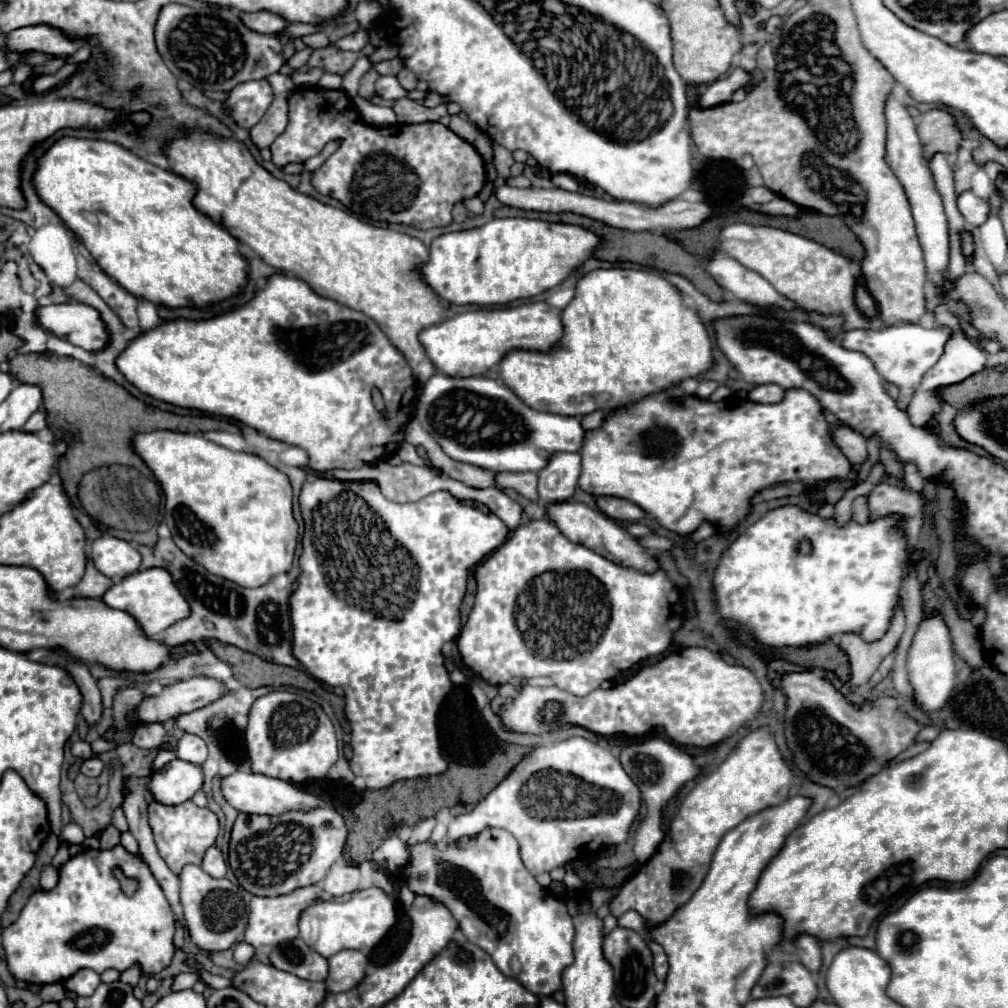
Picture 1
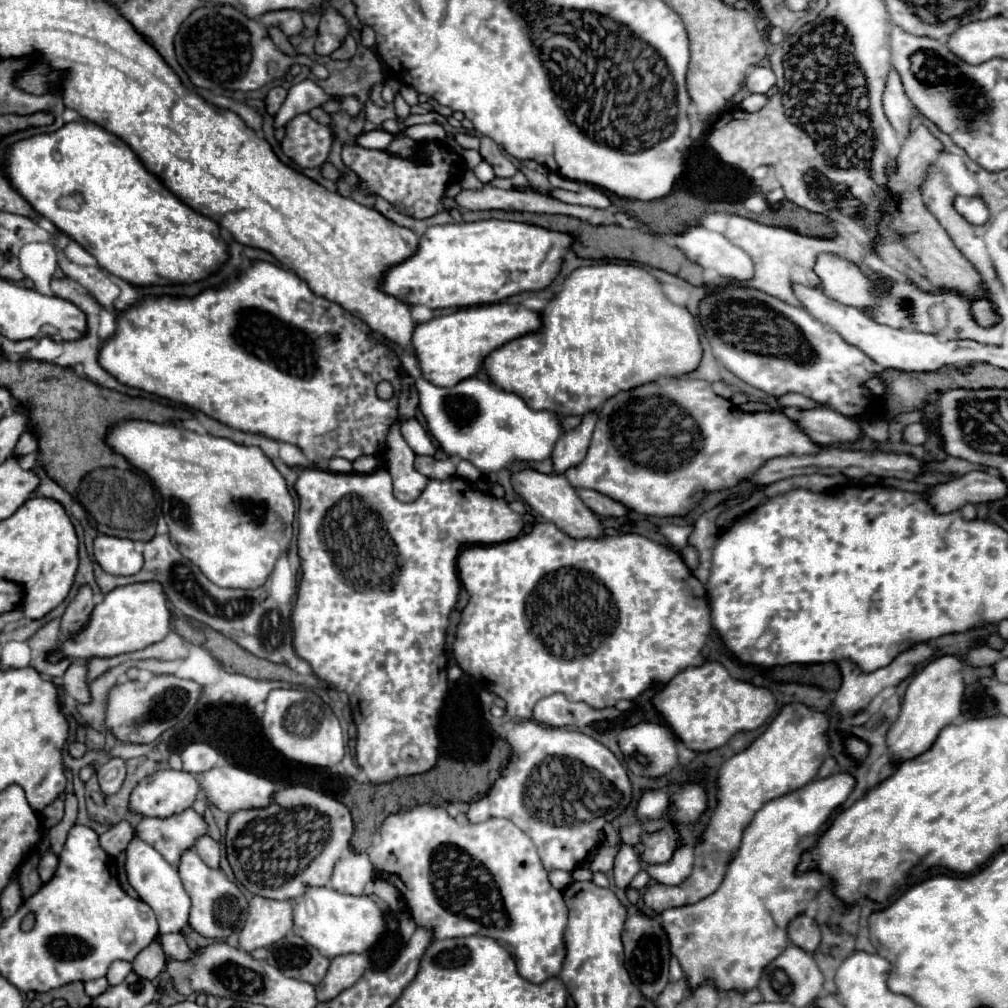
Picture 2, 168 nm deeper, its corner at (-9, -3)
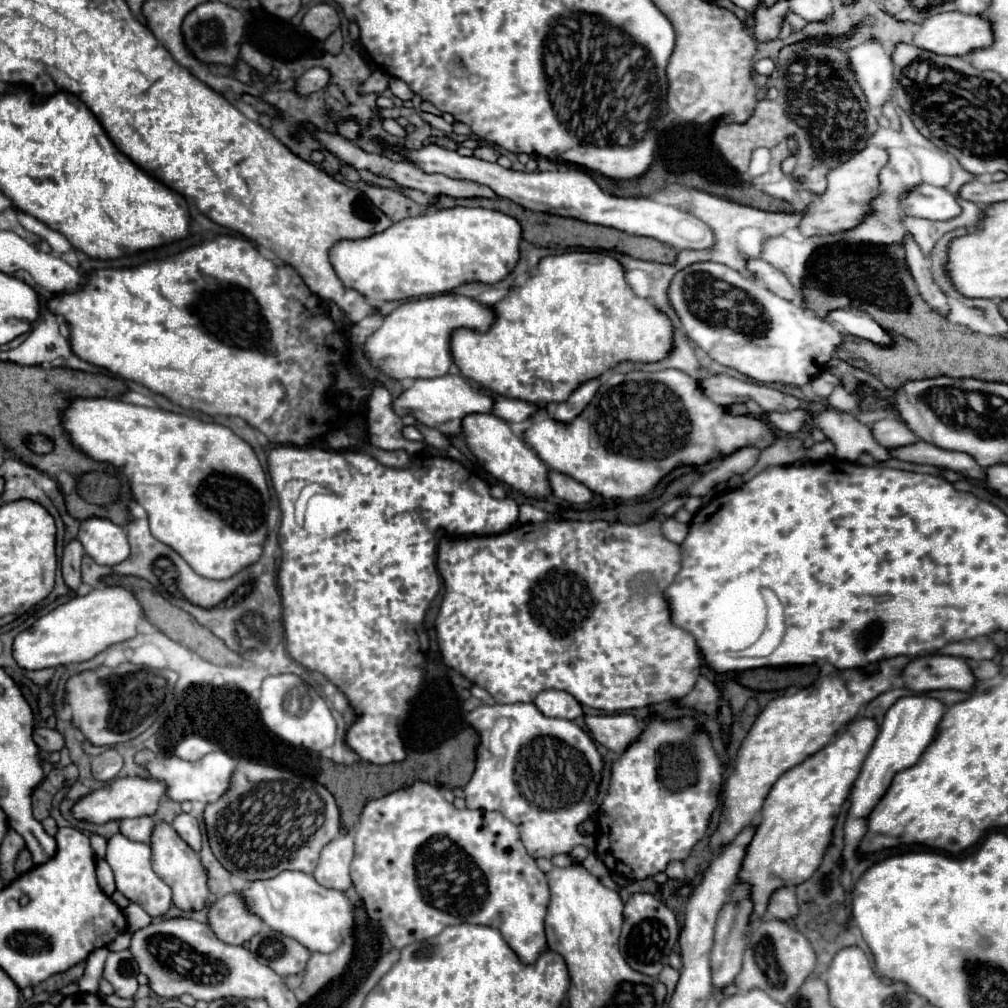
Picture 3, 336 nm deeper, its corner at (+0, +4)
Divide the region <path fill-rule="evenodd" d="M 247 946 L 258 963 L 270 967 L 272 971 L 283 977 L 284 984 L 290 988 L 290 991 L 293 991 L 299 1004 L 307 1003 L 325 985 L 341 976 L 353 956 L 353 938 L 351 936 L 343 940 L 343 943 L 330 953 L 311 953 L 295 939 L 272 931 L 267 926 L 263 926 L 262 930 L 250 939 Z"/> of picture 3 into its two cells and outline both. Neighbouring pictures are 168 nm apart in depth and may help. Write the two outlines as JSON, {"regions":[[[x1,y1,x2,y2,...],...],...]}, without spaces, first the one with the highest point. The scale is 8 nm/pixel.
{"regions":[[[263,926,247,946,258,963,270,967,283,978,305,970,311,955,311,951,295,939,272,931,267,926]],[[353,938,343,940,340,946,327,954,311,953,305,970,283,978,286,987,293,991,299,1004,307,1003,321,989,346,970,353,956]]]}

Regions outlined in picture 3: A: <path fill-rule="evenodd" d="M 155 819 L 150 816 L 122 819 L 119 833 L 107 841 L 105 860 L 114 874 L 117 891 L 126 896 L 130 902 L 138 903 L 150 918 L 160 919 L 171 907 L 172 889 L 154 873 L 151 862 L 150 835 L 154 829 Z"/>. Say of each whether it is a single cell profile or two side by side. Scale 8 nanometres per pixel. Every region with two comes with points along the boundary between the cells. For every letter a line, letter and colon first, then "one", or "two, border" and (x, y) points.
A: two, border (119, 832), (130, 839), (148, 844)

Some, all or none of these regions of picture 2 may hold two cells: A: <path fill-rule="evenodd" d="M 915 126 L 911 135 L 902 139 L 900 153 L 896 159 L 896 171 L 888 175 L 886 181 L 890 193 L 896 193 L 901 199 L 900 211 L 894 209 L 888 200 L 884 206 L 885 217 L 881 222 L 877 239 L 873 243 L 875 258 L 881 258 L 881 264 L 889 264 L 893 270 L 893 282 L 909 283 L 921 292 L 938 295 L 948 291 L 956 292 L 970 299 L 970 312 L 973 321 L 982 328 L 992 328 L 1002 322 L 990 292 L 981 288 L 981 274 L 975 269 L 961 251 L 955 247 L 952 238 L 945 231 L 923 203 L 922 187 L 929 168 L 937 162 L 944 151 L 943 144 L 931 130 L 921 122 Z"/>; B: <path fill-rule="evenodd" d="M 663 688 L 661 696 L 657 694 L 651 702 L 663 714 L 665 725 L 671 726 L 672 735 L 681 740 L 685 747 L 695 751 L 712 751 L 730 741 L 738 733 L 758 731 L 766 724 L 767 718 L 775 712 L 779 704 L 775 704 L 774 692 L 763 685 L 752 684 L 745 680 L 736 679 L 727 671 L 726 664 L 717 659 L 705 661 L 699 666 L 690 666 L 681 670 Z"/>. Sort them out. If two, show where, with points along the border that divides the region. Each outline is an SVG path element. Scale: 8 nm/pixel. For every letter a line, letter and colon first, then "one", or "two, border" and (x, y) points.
A: one
B: one

